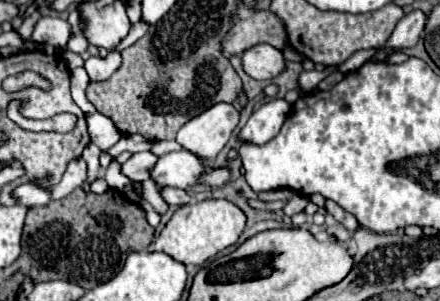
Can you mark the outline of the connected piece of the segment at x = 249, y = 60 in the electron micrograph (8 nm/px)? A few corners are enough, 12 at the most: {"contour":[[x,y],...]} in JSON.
{"contour":[[257,44],[243,56],[245,72],[271,80],[285,72],[281,50]]}

